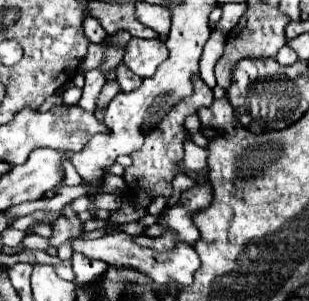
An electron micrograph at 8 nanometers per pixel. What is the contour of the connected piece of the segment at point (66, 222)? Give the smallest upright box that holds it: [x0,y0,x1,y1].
[49,206,85,248]

